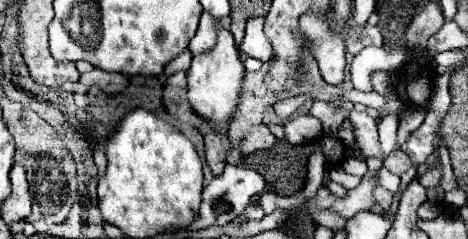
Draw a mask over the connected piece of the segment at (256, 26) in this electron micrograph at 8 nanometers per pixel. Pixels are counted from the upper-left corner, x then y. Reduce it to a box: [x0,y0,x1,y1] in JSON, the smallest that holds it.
[238,17,272,63]

